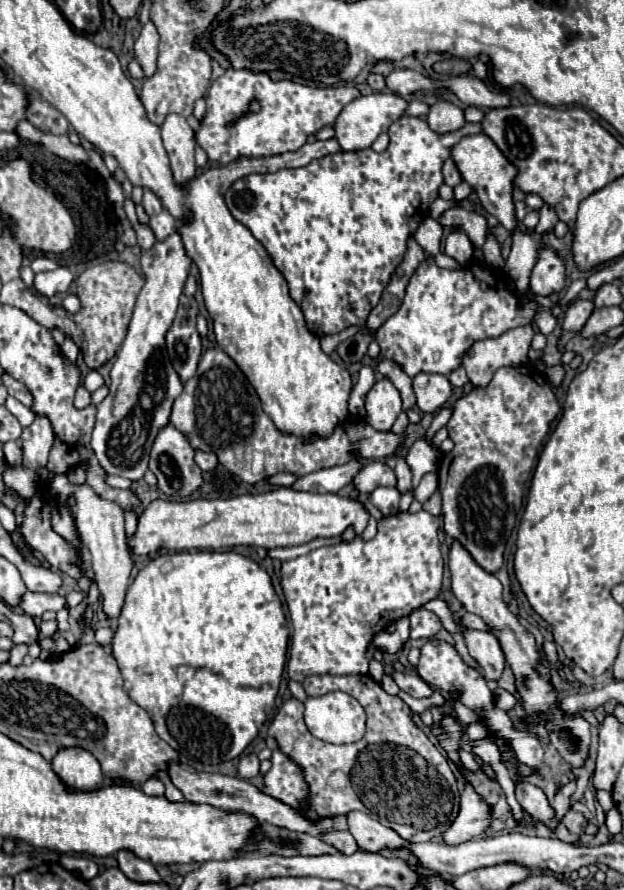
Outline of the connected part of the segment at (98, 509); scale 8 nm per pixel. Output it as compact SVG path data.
M56 476L54 482L48 486L50 494L57 499L74 496L76 498L76 526L80 530L82 542L88 546L92 554L92 568L96 574L96 584L100 588L104 612L110 618L116 618L122 610L124 604L124 594L128 588L130 580L130 570L132 570L132 558L126 548L126 532L124 532L124 512L118 504L100 498L98 494L92 492L88 484L84 486L74 486L66 480L66 476Z

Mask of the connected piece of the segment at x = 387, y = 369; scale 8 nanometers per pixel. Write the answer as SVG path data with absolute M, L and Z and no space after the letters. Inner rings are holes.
M380 358L378 362L378 372L382 376L386 376L396 388L398 392L402 394L402 402L404 402L404 410L412 408L416 404L416 398L414 398L414 392L412 392L412 378L394 362L394 360L388 360L388 358Z

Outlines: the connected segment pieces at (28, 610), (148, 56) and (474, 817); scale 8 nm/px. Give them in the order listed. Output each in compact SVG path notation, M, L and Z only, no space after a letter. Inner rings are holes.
M24 592L20 598L18 610L28 616L42 616L46 610L58 612L62 606L66 606L66 600L60 594L40 594L40 592Z
M152 22L144 24L136 44L134 44L134 56L138 64L142 66L146 76L152 76L156 72L156 58L158 58L158 32Z
M466 786L460 796L460 812L452 826L442 834L442 840L448 846L464 844L472 838L478 838L490 824L490 808L480 800L480 796Z

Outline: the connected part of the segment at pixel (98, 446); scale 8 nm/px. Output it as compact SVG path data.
M178 230L142 254L142 272L146 284L138 294L128 334L110 370L110 394L104 402L98 404L96 426L92 432L92 450L108 474L116 474L132 482L146 474L152 444L160 428L168 424L172 402L182 392L182 382L172 368L164 348L164 336L174 322L178 298L182 294L190 266L192 260L184 250Z

